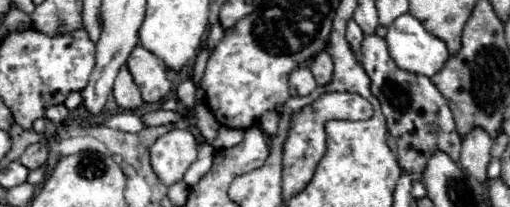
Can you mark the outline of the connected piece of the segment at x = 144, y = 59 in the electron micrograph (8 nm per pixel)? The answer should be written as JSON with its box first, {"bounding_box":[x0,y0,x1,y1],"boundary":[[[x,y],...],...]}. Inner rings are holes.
{"bounding_box":[126,45,172,103],"boundary":[[[136,45],[126,65],[146,103],[156,103],[156,101],[166,99],[172,85],[166,77],[166,67],[156,55],[152,55],[142,45]]]}

